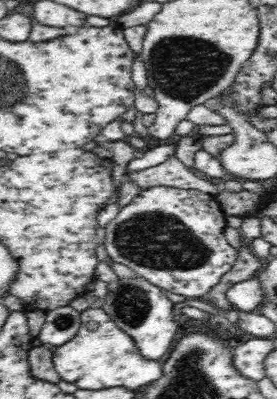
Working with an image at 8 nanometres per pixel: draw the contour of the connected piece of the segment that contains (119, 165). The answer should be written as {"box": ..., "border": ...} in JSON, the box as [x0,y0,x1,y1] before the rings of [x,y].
{"box":[101,140,134,205],"border":[[[126,140],[104,142],[101,146],[112,152],[112,171],[110,171],[112,195],[106,201],[106,205],[110,205],[112,203],[115,204],[119,200],[119,196],[124,193],[125,182],[122,180],[128,172],[128,163],[133,158],[134,149]]]}

